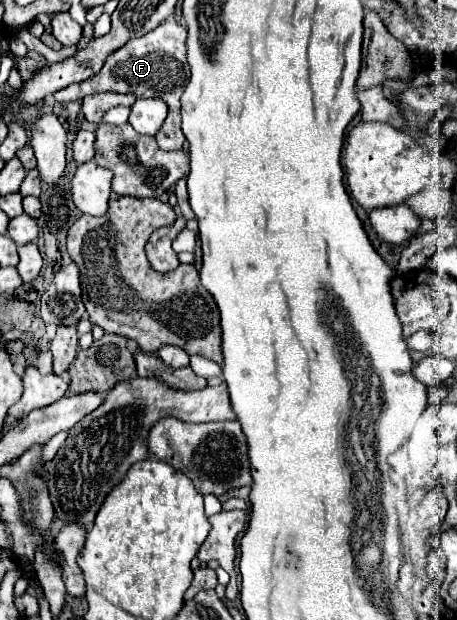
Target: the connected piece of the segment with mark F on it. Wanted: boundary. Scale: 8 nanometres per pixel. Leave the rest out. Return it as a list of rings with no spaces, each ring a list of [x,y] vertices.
[[[170,19],[158,25],[154,31],[130,39],[124,47],[114,51],[108,57],[108,63],[102,67],[100,73],[96,73],[92,79],[86,79],[82,83],[74,83],[58,93],[54,93],[56,101],[68,103],[68,101],[78,101],[84,99],[86,95],[94,93],[104,93],[104,91],[114,91],[114,93],[132,93],[136,97],[144,99],[162,99],[168,105],[168,115],[166,123],[162,129],[156,133],[156,143],[162,151],[180,151],[184,147],[184,133],[180,129],[180,95],[184,93],[184,87],[188,85],[190,79],[190,65],[186,61],[186,27],[180,25],[178,21]]]

